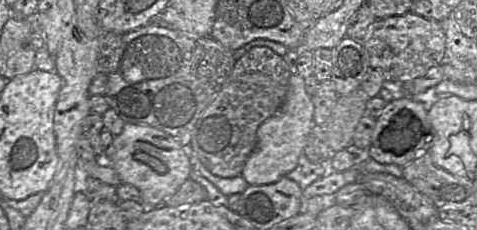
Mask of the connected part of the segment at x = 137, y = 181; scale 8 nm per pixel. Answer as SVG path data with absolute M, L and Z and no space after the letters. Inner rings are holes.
M125 124L122 132L114 137L106 153L109 165L118 174L121 182L136 187L147 208L163 205L166 199L176 193L182 184L190 178L192 173L190 146L183 146L179 140L164 131L147 125ZM138 151L159 159L166 165L167 172L159 174L150 166L136 160L134 155Z

